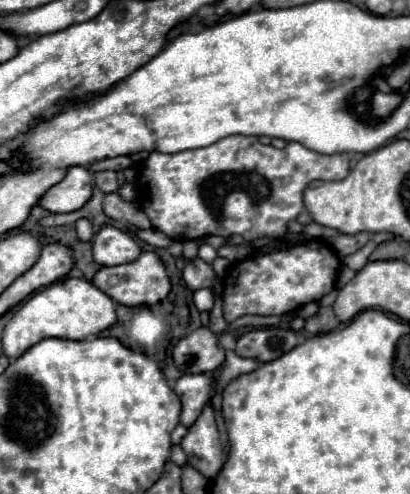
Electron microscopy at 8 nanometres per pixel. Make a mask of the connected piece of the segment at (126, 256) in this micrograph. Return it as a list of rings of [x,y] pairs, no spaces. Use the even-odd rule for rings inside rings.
[[[103,226],[93,238],[93,258],[101,266],[119,266],[135,262],[141,254],[137,242],[115,226]]]

